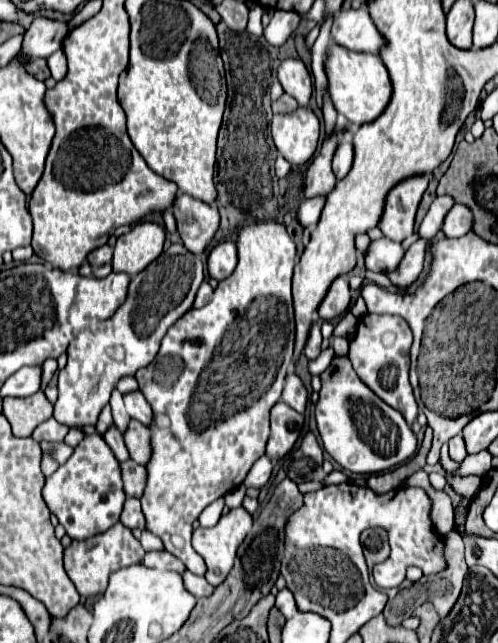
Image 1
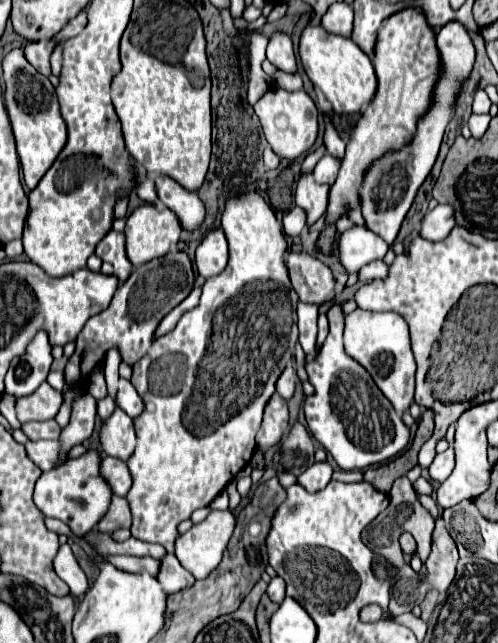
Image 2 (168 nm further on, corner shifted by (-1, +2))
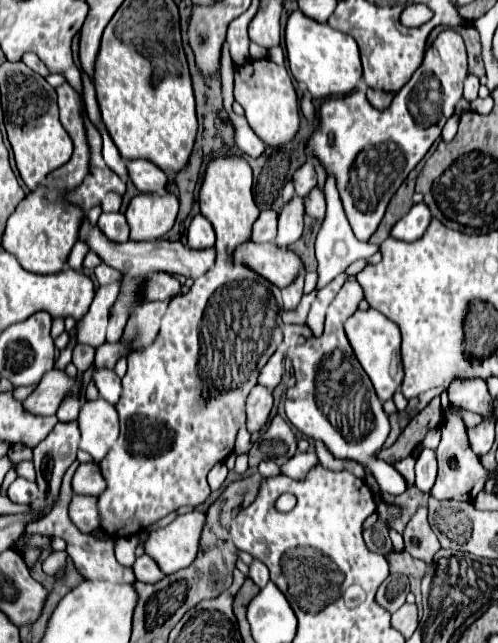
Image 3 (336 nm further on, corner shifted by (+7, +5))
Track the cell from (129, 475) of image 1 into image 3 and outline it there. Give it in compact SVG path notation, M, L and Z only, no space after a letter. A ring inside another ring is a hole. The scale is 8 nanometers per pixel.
M96 461L80 463L72 479L72 489L78 495L100 495L106 489L106 479L102 477Z

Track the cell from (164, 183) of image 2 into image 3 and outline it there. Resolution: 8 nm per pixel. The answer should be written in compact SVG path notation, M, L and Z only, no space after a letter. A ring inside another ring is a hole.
M140 159L130 161L128 163L128 173L130 173L130 179L134 181L138 191L150 193L150 195L168 193L168 177L154 163L140 161Z

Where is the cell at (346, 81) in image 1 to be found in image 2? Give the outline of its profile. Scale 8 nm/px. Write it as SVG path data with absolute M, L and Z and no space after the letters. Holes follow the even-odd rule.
M306 26L300 34L300 62L310 82L322 90L336 114L360 112L374 96L376 72L372 60L350 38L330 34L322 26Z

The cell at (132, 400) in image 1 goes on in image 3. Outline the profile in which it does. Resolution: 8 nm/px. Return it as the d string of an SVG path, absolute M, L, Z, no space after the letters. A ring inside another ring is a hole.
M100 369L100 371L92 371L92 377L96 381L96 387L100 391L100 397L106 399L108 403L116 405L118 397L122 395L122 383L120 377L112 371L112 369Z

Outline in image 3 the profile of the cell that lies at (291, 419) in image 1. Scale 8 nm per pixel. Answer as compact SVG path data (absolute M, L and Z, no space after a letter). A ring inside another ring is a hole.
M256 385L248 399L246 399L246 415L248 415L248 431L250 433L258 433L262 431L262 427L268 423L270 419L270 411L272 411L272 405L274 405L274 397L272 397L272 391L262 387L262 385Z

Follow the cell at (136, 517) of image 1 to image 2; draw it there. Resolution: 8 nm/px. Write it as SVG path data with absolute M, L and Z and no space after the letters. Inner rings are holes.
M112 496L110 508L102 516L102 520L96 524L96 530L112 534L118 528L130 528L130 508L126 504L126 498Z

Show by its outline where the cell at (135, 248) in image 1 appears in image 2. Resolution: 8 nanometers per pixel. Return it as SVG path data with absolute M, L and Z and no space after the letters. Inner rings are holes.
M142 204L126 220L126 254L134 266L164 256L182 234L178 216L164 204Z

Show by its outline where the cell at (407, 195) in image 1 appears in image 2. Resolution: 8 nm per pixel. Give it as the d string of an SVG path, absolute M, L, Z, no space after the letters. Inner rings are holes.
M448 22L440 30L440 34L436 38L436 46L440 52L440 76L434 84L430 110L416 122L416 132L414 132L414 138L410 144L406 144L400 150L386 152L382 158L378 158L370 164L370 168L364 174L364 182L358 190L360 212L364 216L366 228L370 232L378 234L388 244L392 244L396 240L398 230L402 226L402 218L410 210L418 188L422 186L422 182L426 180L426 176L430 174L430 170L434 166L434 160L436 160L440 144L442 144L444 130L454 116L458 98L460 98L462 88L464 88L466 80L470 78L470 72L474 66L474 44L462 24Z

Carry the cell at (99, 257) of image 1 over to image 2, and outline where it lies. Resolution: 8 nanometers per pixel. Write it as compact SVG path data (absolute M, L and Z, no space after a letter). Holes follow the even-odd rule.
M110 230L96 246L96 256L100 256L104 262L110 262L114 266L114 276L118 276L120 282L124 282L130 272L132 272L132 264L126 256L126 248L124 248L124 232L116 232Z

